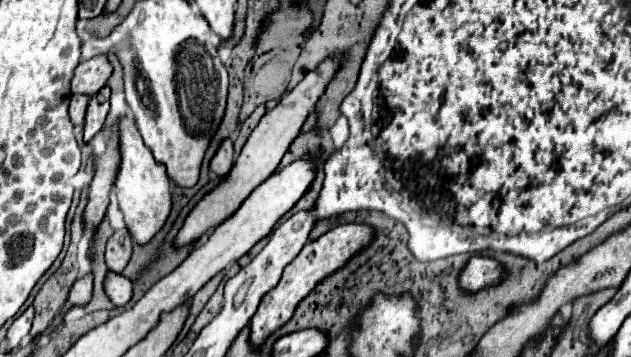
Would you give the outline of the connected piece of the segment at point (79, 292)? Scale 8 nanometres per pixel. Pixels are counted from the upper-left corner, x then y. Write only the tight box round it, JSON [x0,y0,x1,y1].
[65,272,93,310]

